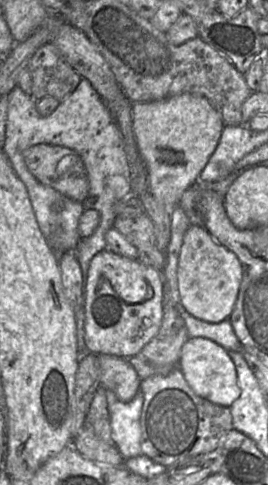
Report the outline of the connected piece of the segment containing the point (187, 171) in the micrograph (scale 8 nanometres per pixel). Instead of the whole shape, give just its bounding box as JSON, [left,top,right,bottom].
[132,93,225,214]

